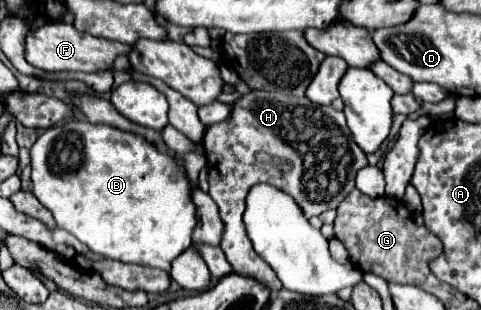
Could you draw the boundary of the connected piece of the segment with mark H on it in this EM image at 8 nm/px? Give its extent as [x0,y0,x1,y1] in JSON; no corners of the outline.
[202,91,368,293]

